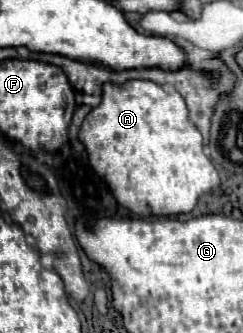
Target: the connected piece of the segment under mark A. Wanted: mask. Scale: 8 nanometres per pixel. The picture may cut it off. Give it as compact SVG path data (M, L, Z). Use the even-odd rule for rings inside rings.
M129 80L123 86L105 82L101 104L85 116L79 140L89 154L91 168L107 182L113 198L143 218L191 212L199 196L219 186L219 172L209 156L203 154L203 138L187 116L185 100L179 92L167 92L163 86L149 80Z

